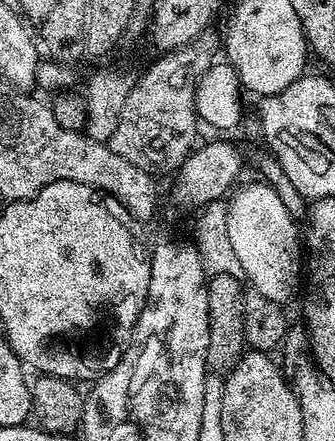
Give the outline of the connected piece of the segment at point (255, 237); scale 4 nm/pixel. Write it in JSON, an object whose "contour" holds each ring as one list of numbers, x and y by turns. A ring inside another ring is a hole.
{"contour":[[245,183,236,186,225,203,228,244,241,261,242,278,254,291,269,297,269,301,287,305,297,291,291,279,301,279,300,228,295,228,296,220,291,219,284,202,268,183]]}

